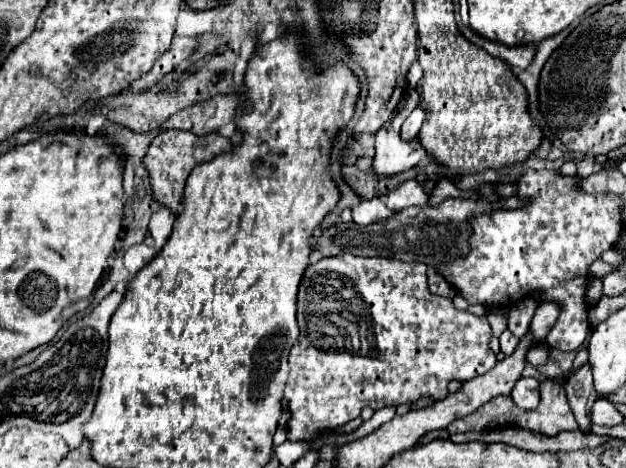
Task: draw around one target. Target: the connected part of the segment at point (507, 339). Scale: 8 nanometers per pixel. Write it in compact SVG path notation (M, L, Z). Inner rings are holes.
M505 330L499 337L500 351L509 356L512 354L512 345L518 345L519 342L520 339L514 337L510 331Z

